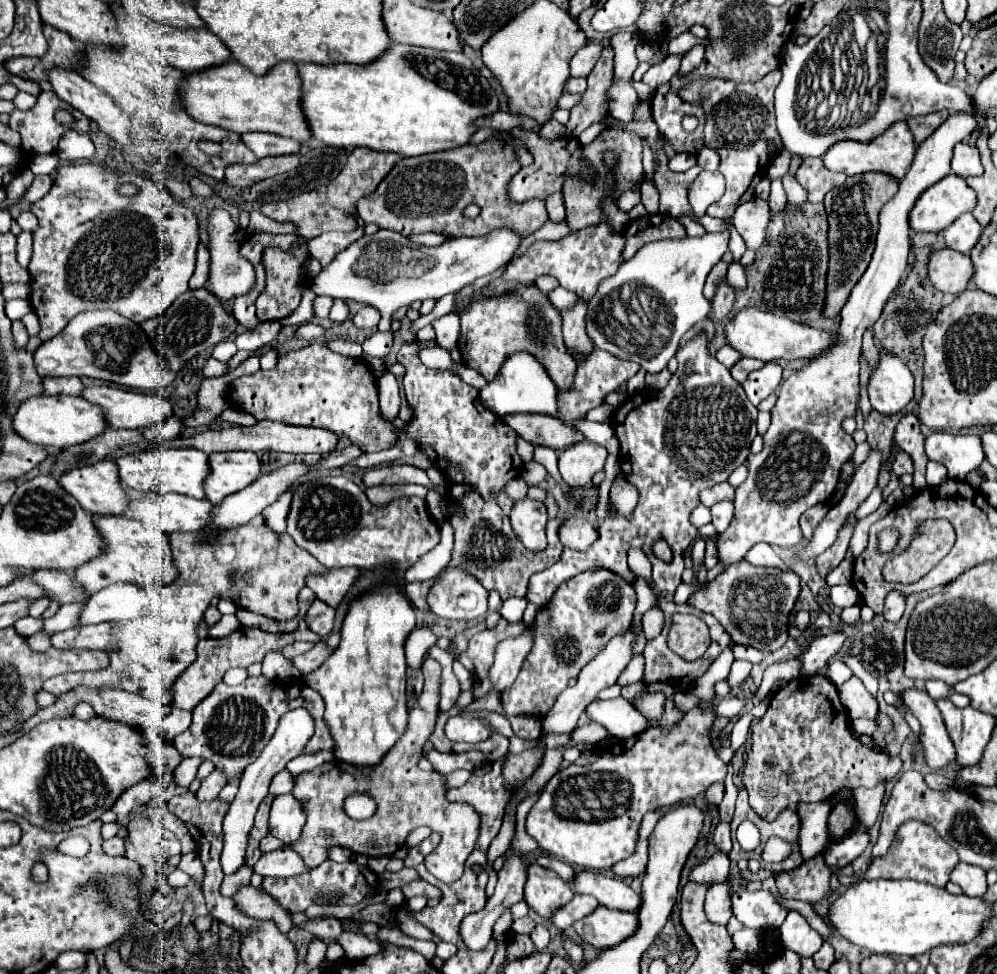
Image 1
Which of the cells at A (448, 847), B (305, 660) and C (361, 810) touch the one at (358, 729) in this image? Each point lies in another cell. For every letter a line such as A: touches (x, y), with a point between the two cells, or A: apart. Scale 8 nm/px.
A: touches (397, 742)
B: touches (320, 665)
C: apart

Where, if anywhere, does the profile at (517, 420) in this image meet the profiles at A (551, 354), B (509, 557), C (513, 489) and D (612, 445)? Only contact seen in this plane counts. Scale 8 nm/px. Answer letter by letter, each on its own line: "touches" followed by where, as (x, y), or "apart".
A: apart
B: touches (509, 426)
C: apart
D: touches (582, 432)

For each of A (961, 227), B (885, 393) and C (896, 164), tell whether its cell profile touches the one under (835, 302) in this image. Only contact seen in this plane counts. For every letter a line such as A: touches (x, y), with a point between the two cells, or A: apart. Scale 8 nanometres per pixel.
A: apart
B: apart
C: touches (876, 172)

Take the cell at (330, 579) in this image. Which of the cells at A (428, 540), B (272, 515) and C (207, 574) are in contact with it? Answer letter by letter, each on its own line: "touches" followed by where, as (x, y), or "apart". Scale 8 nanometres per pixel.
A: touches (345, 567)
B: apart
C: touches (315, 575)

